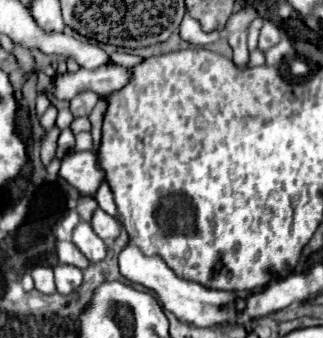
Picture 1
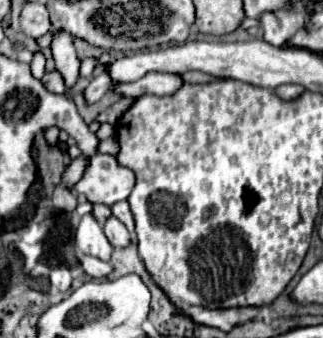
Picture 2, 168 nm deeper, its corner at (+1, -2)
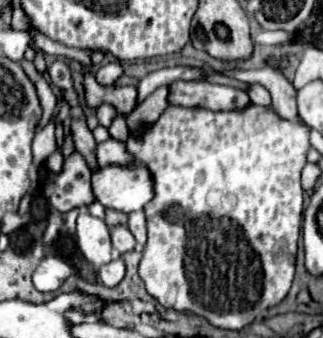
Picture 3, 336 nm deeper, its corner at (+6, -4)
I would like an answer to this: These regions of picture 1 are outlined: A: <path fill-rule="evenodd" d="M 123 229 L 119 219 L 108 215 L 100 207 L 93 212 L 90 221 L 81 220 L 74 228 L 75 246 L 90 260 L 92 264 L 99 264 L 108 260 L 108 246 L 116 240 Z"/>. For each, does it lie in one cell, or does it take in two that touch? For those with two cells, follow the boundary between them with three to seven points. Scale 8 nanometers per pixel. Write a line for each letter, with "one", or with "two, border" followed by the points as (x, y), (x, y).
A: two, border (90, 221), (91, 228), (108, 242)

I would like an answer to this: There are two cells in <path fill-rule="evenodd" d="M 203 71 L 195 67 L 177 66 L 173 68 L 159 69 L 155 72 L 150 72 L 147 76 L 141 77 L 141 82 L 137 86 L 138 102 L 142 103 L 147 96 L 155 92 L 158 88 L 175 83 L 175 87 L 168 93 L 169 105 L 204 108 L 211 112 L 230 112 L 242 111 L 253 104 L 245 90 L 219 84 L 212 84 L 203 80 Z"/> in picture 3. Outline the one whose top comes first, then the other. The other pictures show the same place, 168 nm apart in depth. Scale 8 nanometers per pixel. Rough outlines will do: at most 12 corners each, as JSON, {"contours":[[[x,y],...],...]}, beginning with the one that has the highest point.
{"contours":[[[177,66],[141,77],[138,102],[177,79],[198,81],[203,71]],[[177,79],[169,105],[211,112],[253,104],[245,90],[200,79]]]}

